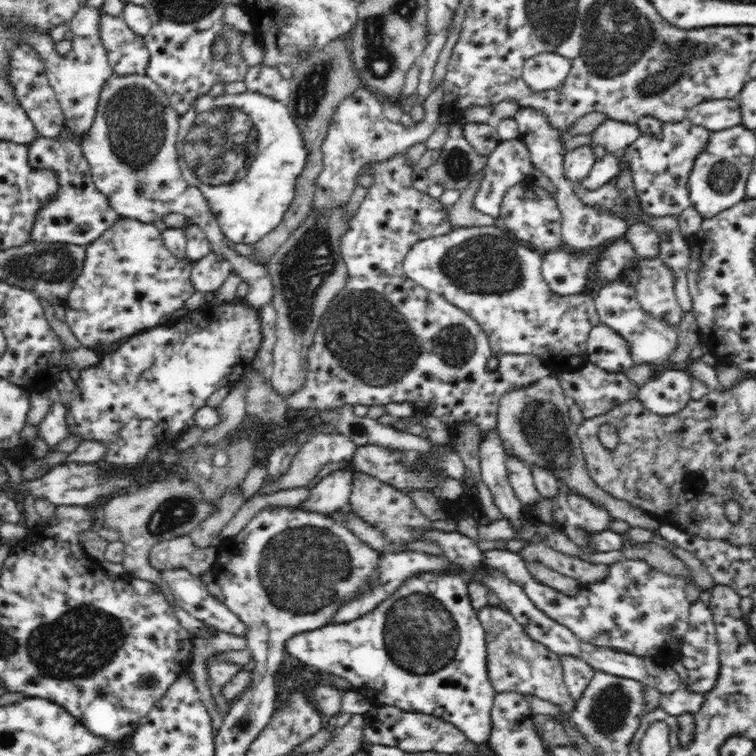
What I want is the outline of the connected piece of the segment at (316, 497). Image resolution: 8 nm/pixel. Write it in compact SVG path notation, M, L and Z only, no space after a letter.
M339 469L310 489L310 496L295 508L332 516L336 511L349 506L352 490L354 490L353 474Z

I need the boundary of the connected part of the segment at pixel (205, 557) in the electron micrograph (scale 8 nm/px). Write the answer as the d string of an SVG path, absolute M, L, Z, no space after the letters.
M184 535L182 537L176 537L172 540L167 540L161 543L156 543L149 552L148 564L152 569L156 569L158 572L165 569L187 569L190 574L201 578L201 576L206 572L212 570L217 557L218 548L220 545L215 545L212 547L206 547L200 549L192 543L189 535Z

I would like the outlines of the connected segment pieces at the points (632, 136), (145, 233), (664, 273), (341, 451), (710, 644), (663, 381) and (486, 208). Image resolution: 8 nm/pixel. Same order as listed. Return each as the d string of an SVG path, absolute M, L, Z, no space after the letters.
M608 119L591 134L594 146L606 147L608 154L617 154L628 148L630 144L642 135L638 125Z
M119 217L119 219L116 220L107 231L103 232L103 235L100 236L99 239L84 246L84 262L82 270L80 270L80 276L77 276L76 280L72 282L72 288L71 291L68 292L68 296L59 301L65 309L65 323L68 324L68 328L76 337L80 345L86 349L93 350L96 344L114 344L128 340L132 335L158 326L158 323L162 318L164 318L164 316L168 316L168 314L172 315L178 309L185 306L185 302L196 292L192 281L190 280L192 266L194 266L194 261L191 259L173 256L173 254L168 250L168 247L164 244L162 233L153 223L144 223L136 219L125 219Z
M659 256L640 258L635 267L639 276L636 292L640 307L648 315L663 318L678 328L684 312L675 293L673 270Z
M344 434L312 435L307 441L301 440L299 450L294 455L291 465L276 484L266 484L261 487L258 495L268 495L277 491L306 487L316 478L320 470L330 462L350 462L359 446Z
M700 601L690 605L689 628L681 644L680 659L686 670L688 670L687 679L681 684L682 689L704 694L714 688L720 670L719 642L716 636L712 611L710 611L709 606Z
M682 367L664 368L640 386L636 398L649 412L672 415L691 402L692 377Z
M518 138L502 141L487 157L484 177L474 199L474 208L496 219L505 192L523 182L534 169L528 148Z

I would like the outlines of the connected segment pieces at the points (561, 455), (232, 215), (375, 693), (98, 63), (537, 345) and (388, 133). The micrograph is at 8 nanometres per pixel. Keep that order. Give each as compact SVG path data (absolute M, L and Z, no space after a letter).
M550 372L546 378L532 385L518 386L501 397L500 406L497 408L497 420L496 431L500 435L500 443L506 451L507 458L516 457L528 463L530 468L540 467L552 472L559 482L564 480L568 488L607 509L615 520L626 522L631 527L655 532L661 527L660 521L651 514L632 507L625 500L614 498L593 483L582 452L581 440L577 433L578 426L570 421L569 401L564 396L559 376L555 373Z
M264 93L204 95L186 115L179 117L179 127L176 151L181 175L208 198L210 210L225 237L234 244L253 245L277 227L294 200L296 181L308 158L302 131L286 103L272 100Z
M454 570L413 574L372 612L352 622L334 623L294 635L284 644L284 652L304 664L316 666L320 671L345 678L352 689L373 705L396 705L399 709L443 717L456 725L472 744L485 744L493 725L491 710L495 689L488 679L487 634L468 597L471 588L472 584Z
M81 7L72 20L67 22L69 30L74 34L72 51L60 55L56 51L55 40L50 31L39 31L33 34L32 30L22 32L22 42L32 45L42 58L44 67L47 68L47 77L52 85L56 98L65 114L65 122L69 130L78 138L90 130L94 122L96 108L99 106L100 92L103 84L114 75L111 64L108 63L107 51L103 47L102 35L99 32L102 23L101 9Z
M496 225L478 227L456 227L442 236L428 237L417 241L403 260L403 270L414 283L442 295L452 305L467 312L486 333L492 353L523 353L542 360L568 360L560 362L556 371L569 371L576 367L576 358L586 356L586 345L590 331L600 324L595 309L595 300L590 293L560 296L552 292L541 271L543 255L538 250L528 250L508 231Z
M440 82L428 96L424 120L409 126L388 120L384 116L382 102L369 89L360 87L352 96L341 101L333 114L321 147L324 170L317 178L316 192L311 202L312 212L320 215L325 209L331 209L333 205L348 204L356 187L356 176L362 172L364 164L407 153L412 146L426 142L434 130L440 127L438 116L441 113L440 107L444 103L444 97L445 92Z

